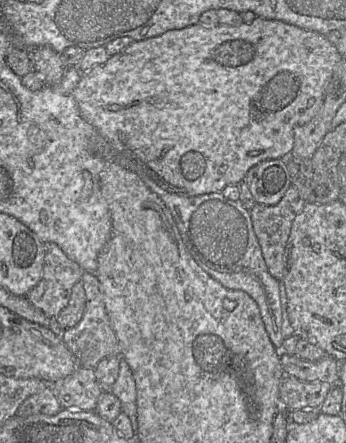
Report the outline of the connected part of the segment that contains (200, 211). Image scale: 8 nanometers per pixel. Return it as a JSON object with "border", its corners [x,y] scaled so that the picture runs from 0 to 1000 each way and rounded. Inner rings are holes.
{"border":[[[419,379],[399,397],[474,456],[512,508],[538,562],[569,596],[650,650],[699,655],[740,679],[783,772],[812,790],[818,767],[850,754],[832,713],[832,677],[815,716],[806,634],[775,612],[731,517],[723,476],[694,451],[656,449],[642,433],[526,442],[462,422]]]}

